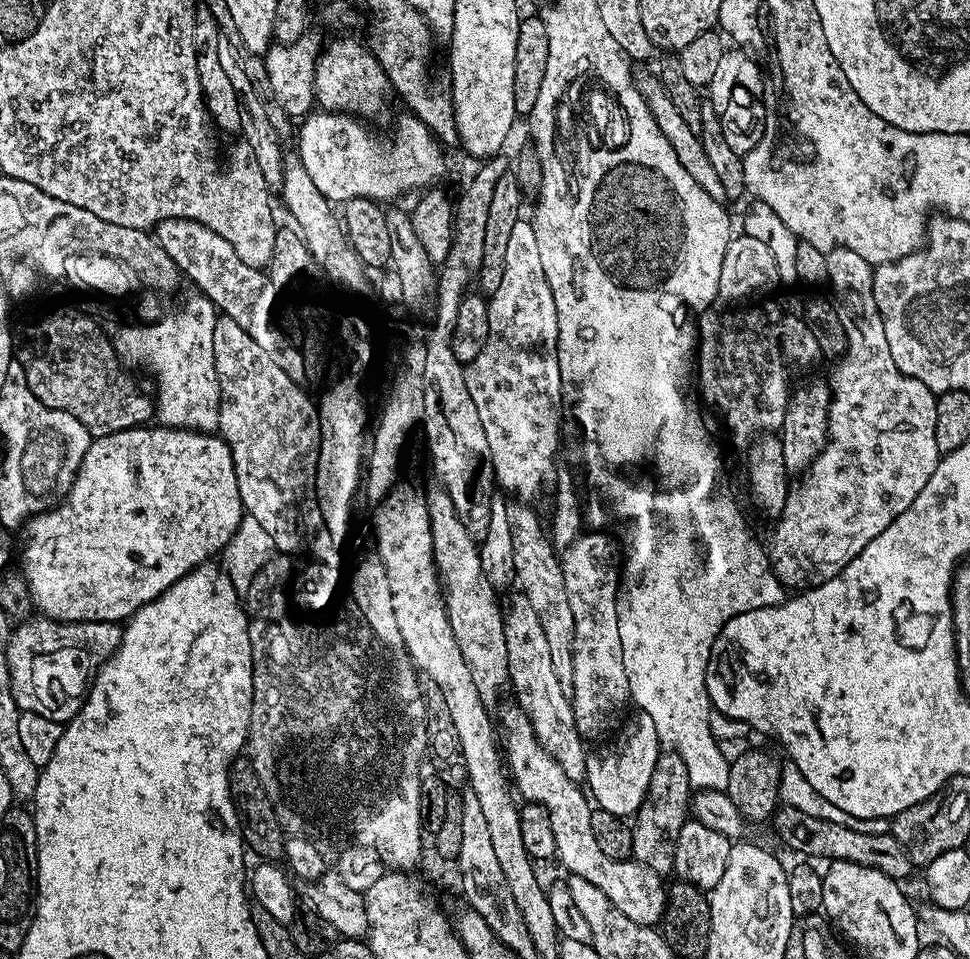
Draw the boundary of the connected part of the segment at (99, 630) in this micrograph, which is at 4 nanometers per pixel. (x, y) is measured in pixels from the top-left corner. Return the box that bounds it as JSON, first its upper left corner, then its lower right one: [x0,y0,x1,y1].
[5,615,124,725]

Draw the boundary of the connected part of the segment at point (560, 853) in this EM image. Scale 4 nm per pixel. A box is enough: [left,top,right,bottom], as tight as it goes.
[498,706,668,926]

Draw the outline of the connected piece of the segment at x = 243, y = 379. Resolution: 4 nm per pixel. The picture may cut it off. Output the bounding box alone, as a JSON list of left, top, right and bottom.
[213,315,334,554]

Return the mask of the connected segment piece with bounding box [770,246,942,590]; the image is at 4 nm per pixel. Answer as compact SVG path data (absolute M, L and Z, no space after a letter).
M843 246L831 248L826 255L828 257L826 270L830 281L830 292L833 292L831 295L834 297L838 314L842 318L842 326L846 326L848 355L840 359L833 367L836 369L832 372L832 380L830 379L832 401L830 402L830 414L828 415L829 441L815 460L812 461L812 465L801 475L804 477L797 484L795 481L789 487L786 506L780 517L775 521L776 529L772 532L770 567L772 573L780 579L780 583L788 590L807 590L822 586L822 582L830 582L830 578L834 578L850 561L858 558L858 554L862 554L862 550L866 550L866 546L870 546L870 542L874 542L874 538L878 538L878 534L882 534L882 530L886 530L886 526L890 526L890 522L894 522L894 518L898 518L898 514L905 512L910 506L910 502L914 502L914 498L918 498L918 494L922 494L922 486L926 486L926 482L930 482L930 474L934 474L942 455L938 450L938 442L934 442L937 393L931 392L922 382L918 382L918 378L910 378L906 374L902 374L898 370L898 366L894 364L894 358L890 354L890 345L886 342L886 326L882 326L882 314L878 314L878 302L874 302L873 265L868 264L866 258L862 258L862 254L854 254L854 250Z

